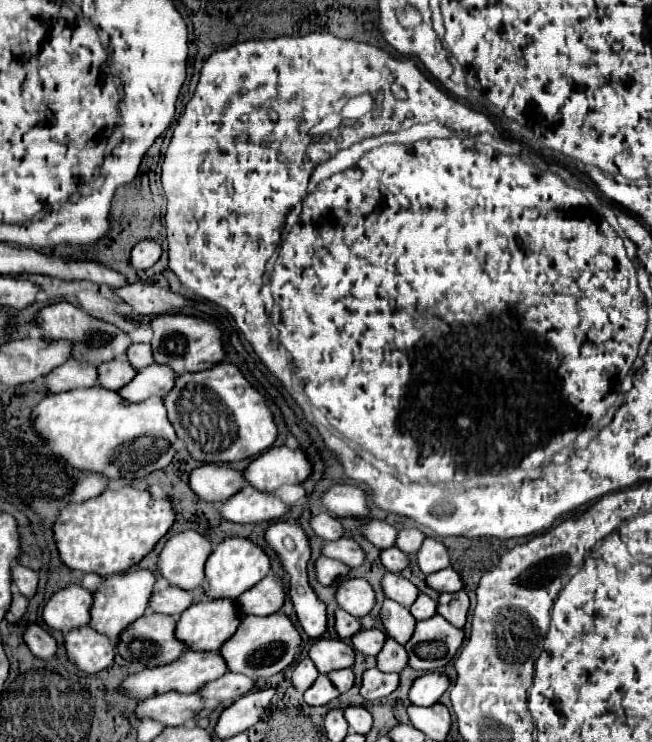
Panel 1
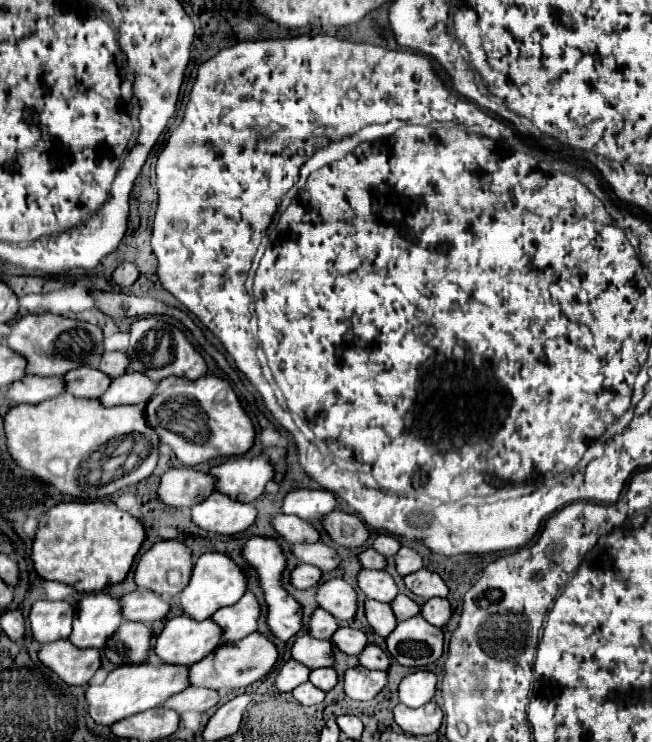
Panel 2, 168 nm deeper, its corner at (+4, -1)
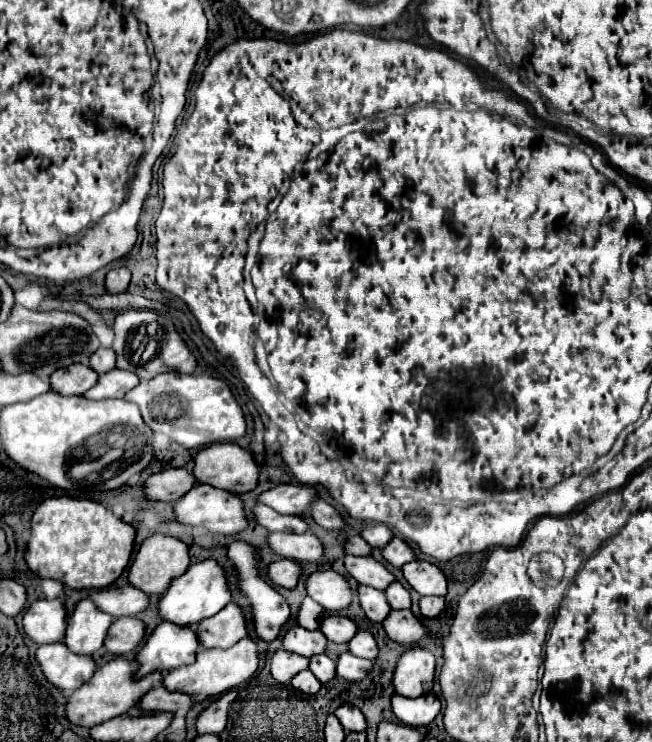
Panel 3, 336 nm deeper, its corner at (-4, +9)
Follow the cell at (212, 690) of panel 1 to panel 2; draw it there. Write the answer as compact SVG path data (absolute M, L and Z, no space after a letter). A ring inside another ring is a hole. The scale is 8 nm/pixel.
M188 687L184 691L180 691L178 695L170 697L164 707L174 709L178 713L186 713L186 711L206 711L210 707L214 707L220 701L218 691L208 691L206 687Z

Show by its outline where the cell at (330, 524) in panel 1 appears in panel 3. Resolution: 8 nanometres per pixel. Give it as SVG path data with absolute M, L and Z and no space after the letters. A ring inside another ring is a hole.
M256 503L256 507L252 509L254 521L258 525L262 525L268 531L292 531L292 533L306 533L308 525L304 523L302 517L298 515L280 515L274 509L270 509L268 505Z

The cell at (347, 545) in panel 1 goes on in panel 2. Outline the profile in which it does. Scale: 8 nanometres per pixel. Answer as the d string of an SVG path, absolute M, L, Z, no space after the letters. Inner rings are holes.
M322 541L318 543L308 543L308 545L292 545L292 553L298 557L302 563L310 563L320 567L322 571L334 571L340 565L340 555L334 547L324 545Z

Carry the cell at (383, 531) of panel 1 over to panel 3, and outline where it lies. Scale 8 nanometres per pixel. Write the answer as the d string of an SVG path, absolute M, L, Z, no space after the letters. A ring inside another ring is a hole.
M318 499L318 501L312 501L310 505L310 515L312 519L324 527L324 529L342 529L344 527L344 521L342 517L336 513L336 509L332 505L328 505L326 501Z

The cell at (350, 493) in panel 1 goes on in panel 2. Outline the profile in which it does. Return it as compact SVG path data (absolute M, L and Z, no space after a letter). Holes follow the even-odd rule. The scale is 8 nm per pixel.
M294 489L284 497L282 513L298 515L310 523L320 521L336 509L336 497L324 489Z

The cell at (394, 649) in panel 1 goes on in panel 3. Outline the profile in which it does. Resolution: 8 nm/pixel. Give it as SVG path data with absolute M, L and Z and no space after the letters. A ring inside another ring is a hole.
M358 631L356 637L352 637L352 641L348 641L348 651L356 657L364 657L364 659L374 659L378 655L378 647L374 637L368 631Z

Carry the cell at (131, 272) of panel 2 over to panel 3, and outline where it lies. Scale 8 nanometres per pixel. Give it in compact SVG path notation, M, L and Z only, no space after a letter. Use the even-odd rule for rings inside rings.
M126 267L112 269L106 275L106 291L108 293L124 293L130 285L130 271Z

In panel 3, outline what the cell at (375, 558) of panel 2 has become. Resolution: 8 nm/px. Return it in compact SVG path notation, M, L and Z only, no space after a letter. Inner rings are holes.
M354 535L344 543L344 551L348 555L370 555L370 545L360 535Z

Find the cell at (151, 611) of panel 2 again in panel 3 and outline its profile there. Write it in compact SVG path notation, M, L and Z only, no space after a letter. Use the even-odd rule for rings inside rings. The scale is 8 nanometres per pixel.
M130 585L128 587L106 587L106 589L90 593L88 597L100 611L112 617L136 615L144 611L148 605L148 595Z

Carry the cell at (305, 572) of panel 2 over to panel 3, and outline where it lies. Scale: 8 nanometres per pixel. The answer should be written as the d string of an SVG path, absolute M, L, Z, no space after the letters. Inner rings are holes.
M278 559L278 561L274 561L274 563L268 565L266 579L272 585L280 585L284 589L294 589L300 573L302 573L300 563L290 561L290 559Z

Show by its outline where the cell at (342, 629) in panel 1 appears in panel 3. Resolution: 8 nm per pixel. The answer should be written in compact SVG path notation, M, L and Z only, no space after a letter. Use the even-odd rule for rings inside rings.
M306 597L306 599L302 601L302 605L300 605L300 609L298 609L296 623L298 623L300 627L304 627L304 629L314 631L314 629L318 629L318 625L320 625L322 611L324 611L324 609L322 609L316 601L312 601L310 597Z

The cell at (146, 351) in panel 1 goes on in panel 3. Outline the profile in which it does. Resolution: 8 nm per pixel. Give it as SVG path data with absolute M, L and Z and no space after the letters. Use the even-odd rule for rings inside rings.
M102 347L90 357L88 367L94 369L98 375L102 375L102 373L106 373L106 371L116 367L116 353L112 353L112 349L104 349Z

